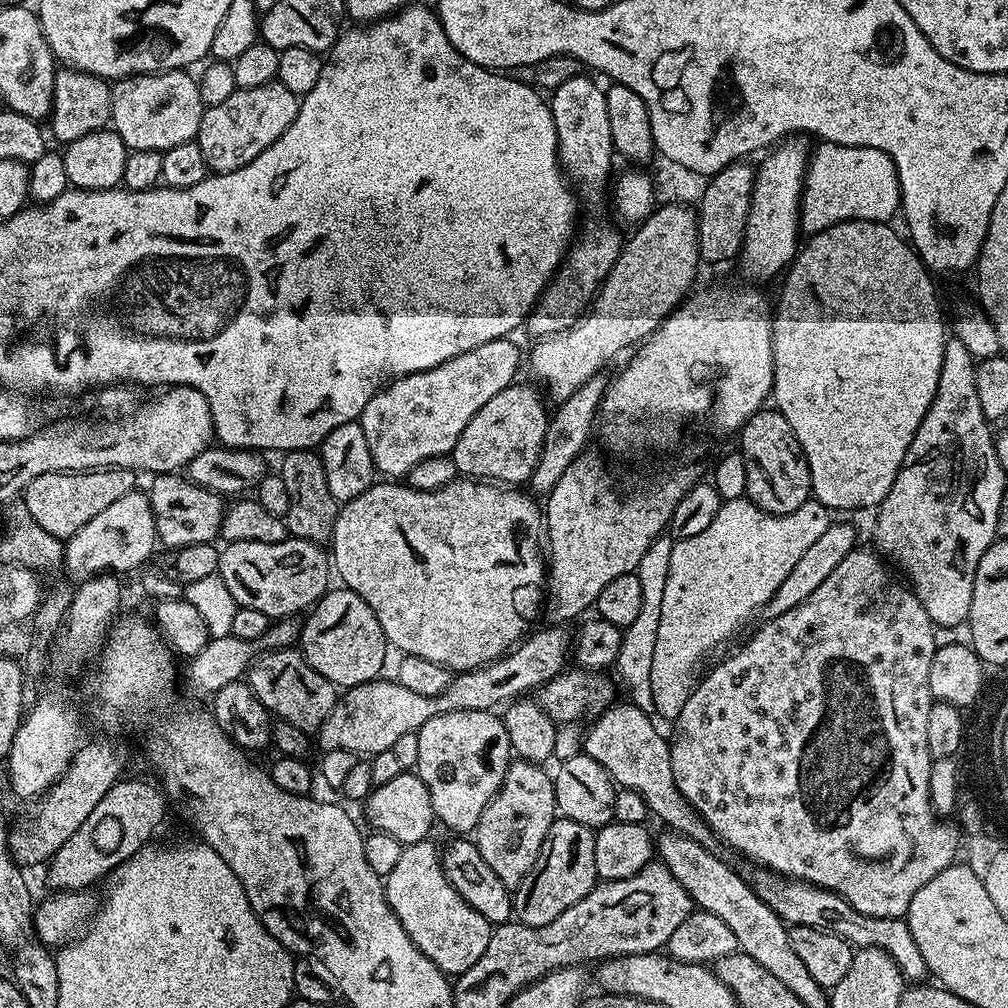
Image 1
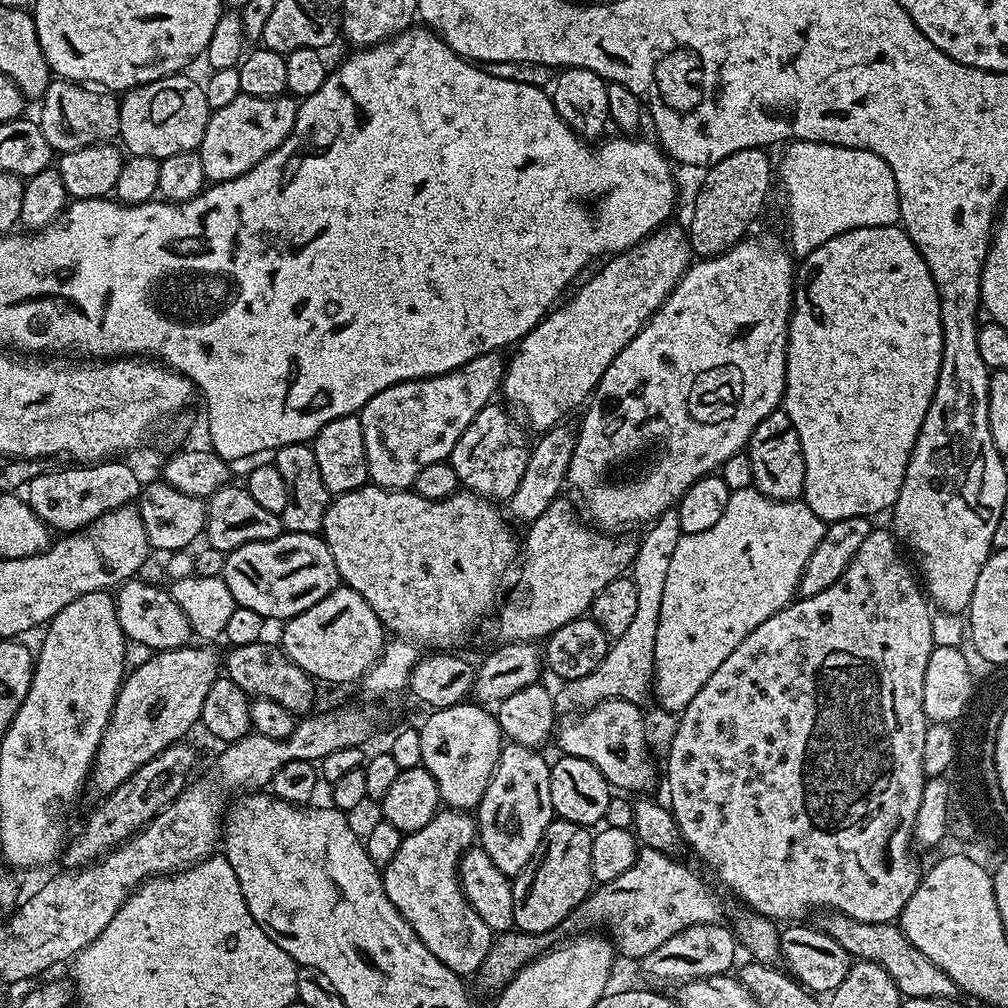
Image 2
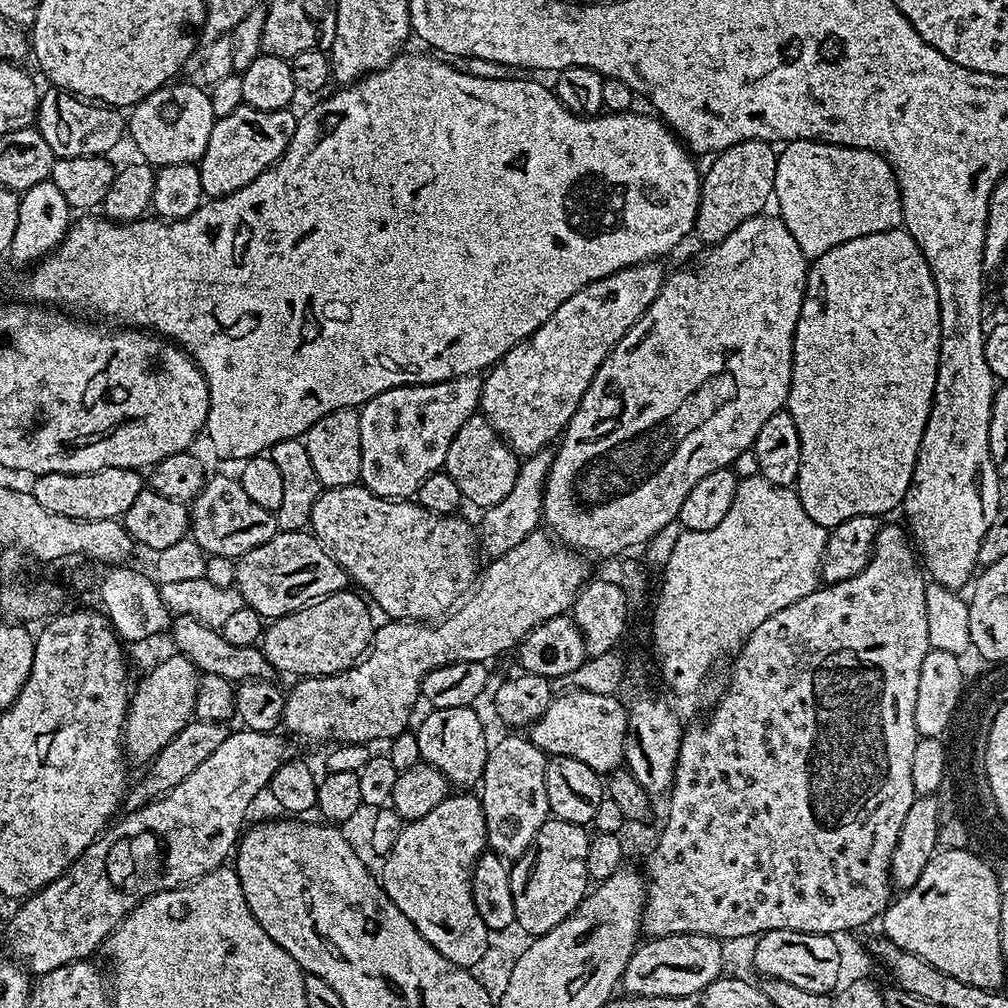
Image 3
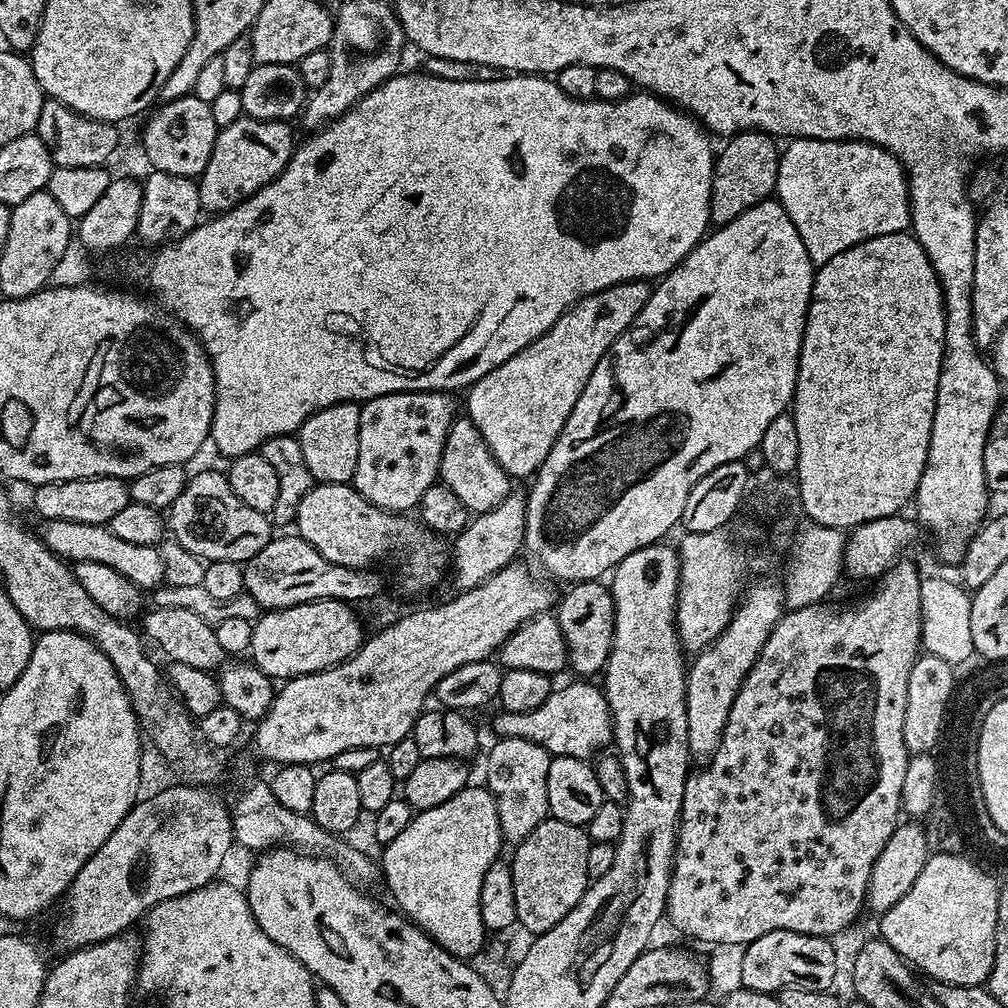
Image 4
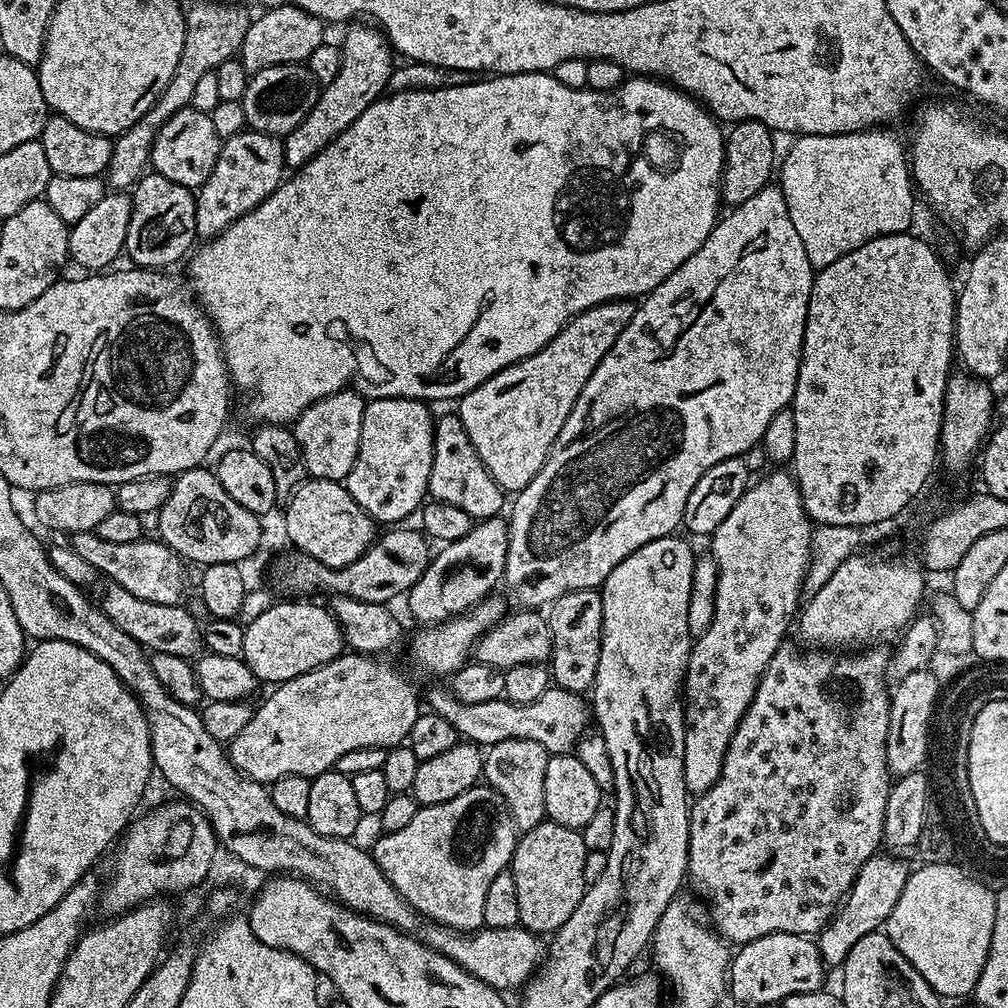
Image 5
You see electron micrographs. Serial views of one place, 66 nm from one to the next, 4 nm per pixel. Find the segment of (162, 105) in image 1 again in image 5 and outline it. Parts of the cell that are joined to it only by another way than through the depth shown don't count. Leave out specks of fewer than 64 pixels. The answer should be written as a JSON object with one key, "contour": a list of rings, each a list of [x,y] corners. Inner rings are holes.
{"contour":[[[189,106],[178,110],[178,114],[166,121],[162,130],[158,130],[150,164],[155,175],[170,178],[170,182],[178,182],[178,186],[198,190],[204,185],[206,178],[210,178],[214,162],[218,162],[221,143],[218,130],[214,130],[211,115]]]}

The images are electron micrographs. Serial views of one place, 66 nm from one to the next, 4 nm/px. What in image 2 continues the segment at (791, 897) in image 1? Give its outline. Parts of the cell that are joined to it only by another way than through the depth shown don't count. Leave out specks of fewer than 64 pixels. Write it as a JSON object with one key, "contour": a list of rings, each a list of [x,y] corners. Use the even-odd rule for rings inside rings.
{"contour":[[[828,912],[821,916],[824,917],[818,921],[820,931],[826,933],[830,938],[834,938],[834,942],[838,942],[838,946],[842,946],[848,951],[849,957],[856,960],[869,960],[882,966],[882,970],[886,970],[886,974],[890,974],[890,978],[894,978],[894,986],[898,986],[901,997],[909,1000],[914,998],[955,1000],[961,995],[959,986],[952,981],[950,974],[946,974],[946,970],[934,966],[934,962],[930,962],[930,958],[926,958],[926,954],[922,954],[922,950],[918,950],[918,946],[914,946],[914,942],[910,942],[910,938],[906,938],[899,923],[858,922],[850,919],[845,912]]]}

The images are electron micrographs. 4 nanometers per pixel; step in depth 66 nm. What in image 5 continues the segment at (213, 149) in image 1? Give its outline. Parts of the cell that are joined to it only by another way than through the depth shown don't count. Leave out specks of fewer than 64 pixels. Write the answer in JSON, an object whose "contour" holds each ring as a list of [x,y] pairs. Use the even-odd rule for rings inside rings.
{"contour":[[[245,130],[223,141],[210,178],[206,178],[204,185],[195,193],[197,237],[211,238],[222,234],[226,226],[270,198],[285,176],[281,137]]]}

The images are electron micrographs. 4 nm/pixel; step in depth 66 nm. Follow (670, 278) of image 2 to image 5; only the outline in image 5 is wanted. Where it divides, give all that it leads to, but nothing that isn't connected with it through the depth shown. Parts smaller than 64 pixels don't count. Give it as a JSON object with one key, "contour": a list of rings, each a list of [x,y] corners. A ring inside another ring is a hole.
{"contour":[[[607,300],[605,304],[594,306],[569,320],[568,325],[554,339],[542,346],[542,350],[519,360],[517,364],[506,366],[506,370],[494,374],[489,380],[460,397],[458,415],[462,426],[478,458],[482,458],[486,470],[505,493],[520,492],[534,479],[538,470],[542,470],[558,438],[558,430],[562,430],[562,422],[566,422],[574,402],[578,402],[578,394],[582,394],[582,386],[590,382],[590,374],[594,374],[598,362],[606,358],[610,346],[618,342],[618,334],[626,330],[630,318],[635,313],[636,304],[632,300]]]}

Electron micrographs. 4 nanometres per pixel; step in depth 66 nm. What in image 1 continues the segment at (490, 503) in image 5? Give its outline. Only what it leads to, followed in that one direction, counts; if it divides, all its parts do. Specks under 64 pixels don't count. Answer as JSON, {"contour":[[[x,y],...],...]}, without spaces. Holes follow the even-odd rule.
{"contour":[[[513,382],[506,390],[494,394],[494,398],[466,422],[466,430],[462,430],[450,453],[461,477],[483,478],[504,486],[520,486],[523,480],[524,483],[531,481],[542,454],[550,412],[544,409],[545,397],[539,391],[536,393],[531,383],[520,383]]]}

